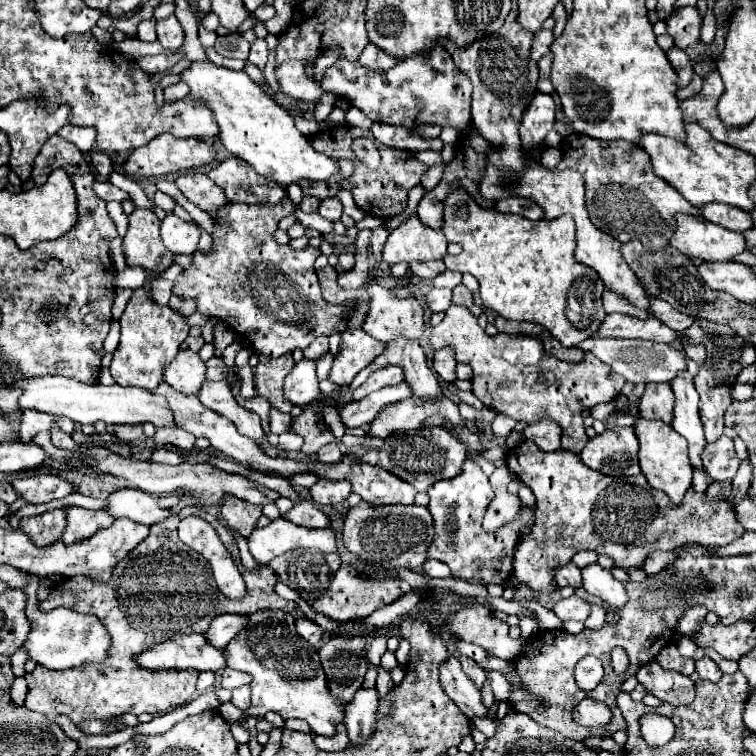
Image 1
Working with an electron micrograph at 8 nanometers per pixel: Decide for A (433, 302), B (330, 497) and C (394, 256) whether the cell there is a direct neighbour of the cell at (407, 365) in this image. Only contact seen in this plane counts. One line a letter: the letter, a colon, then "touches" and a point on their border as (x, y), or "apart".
A: apart
B: apart
C: apart

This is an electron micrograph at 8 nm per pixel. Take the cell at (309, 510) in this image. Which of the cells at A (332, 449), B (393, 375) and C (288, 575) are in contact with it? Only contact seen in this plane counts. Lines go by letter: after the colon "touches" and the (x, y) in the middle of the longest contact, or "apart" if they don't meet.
A: apart
B: apart
C: apart

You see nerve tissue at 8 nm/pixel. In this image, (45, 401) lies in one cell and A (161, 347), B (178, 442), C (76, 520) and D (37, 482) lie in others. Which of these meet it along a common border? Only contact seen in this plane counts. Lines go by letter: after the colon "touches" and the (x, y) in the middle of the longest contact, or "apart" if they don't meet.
A: touches (134, 386)
B: touches (167, 428)
C: apart
D: apart

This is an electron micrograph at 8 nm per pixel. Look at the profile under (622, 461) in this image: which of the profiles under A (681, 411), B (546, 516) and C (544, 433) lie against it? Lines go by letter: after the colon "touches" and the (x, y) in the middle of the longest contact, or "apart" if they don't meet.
A: apart
B: touches (605, 473)
C: apart

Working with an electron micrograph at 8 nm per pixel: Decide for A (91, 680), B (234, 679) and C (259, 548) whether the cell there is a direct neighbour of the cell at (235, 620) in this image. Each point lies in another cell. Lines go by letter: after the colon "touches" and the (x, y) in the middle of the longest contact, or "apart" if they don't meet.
A: touches (224, 613)
B: apart
C: apart

